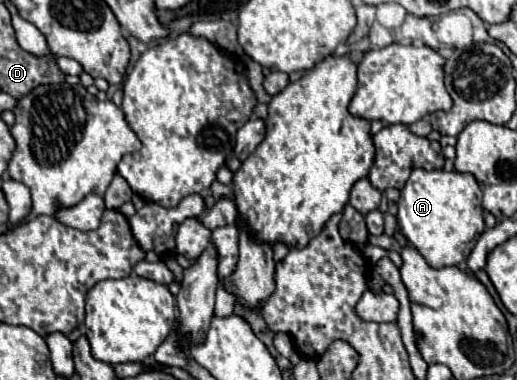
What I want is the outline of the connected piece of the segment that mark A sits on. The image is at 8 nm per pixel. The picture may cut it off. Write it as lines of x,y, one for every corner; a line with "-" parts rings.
412,170
398,202
398,226
408,242
432,268
456,266
468,258
476,238
484,232
480,188
472,174
446,170

